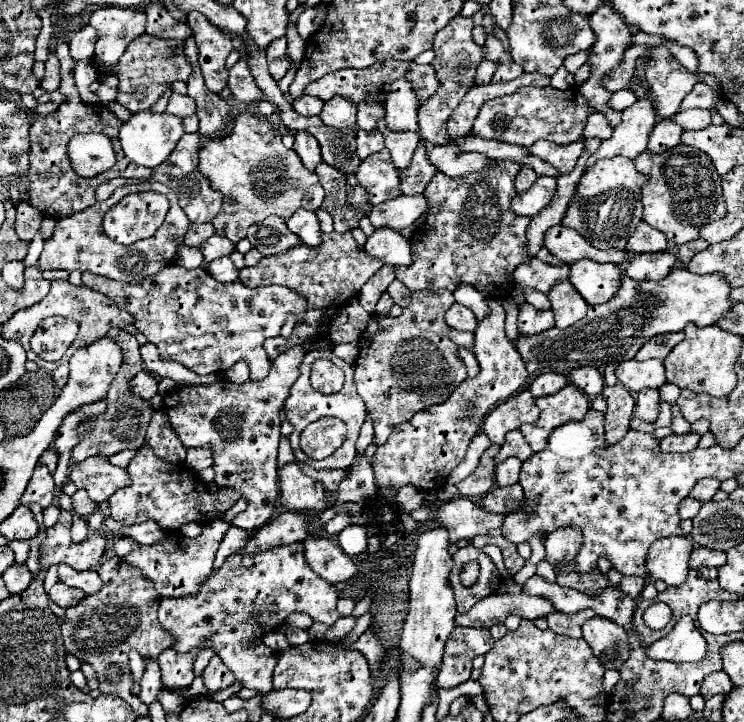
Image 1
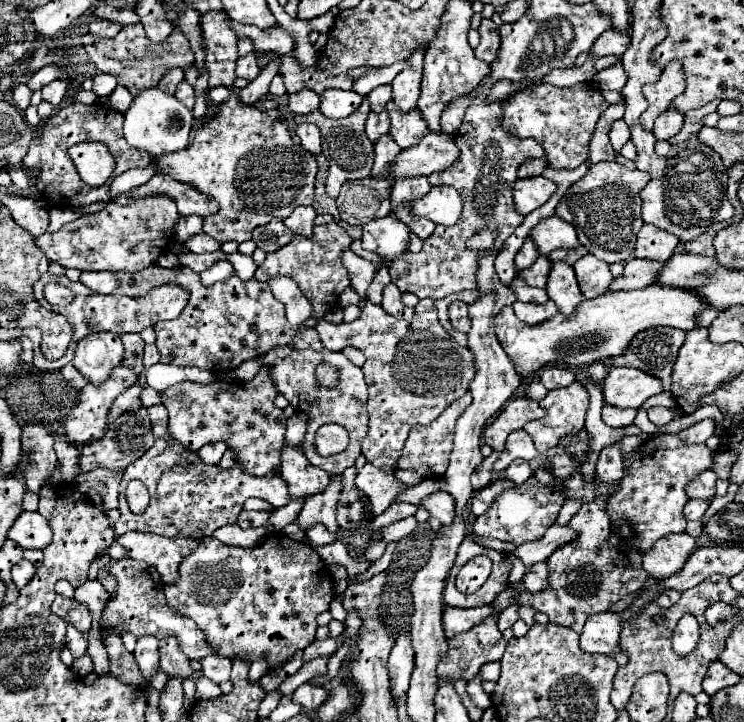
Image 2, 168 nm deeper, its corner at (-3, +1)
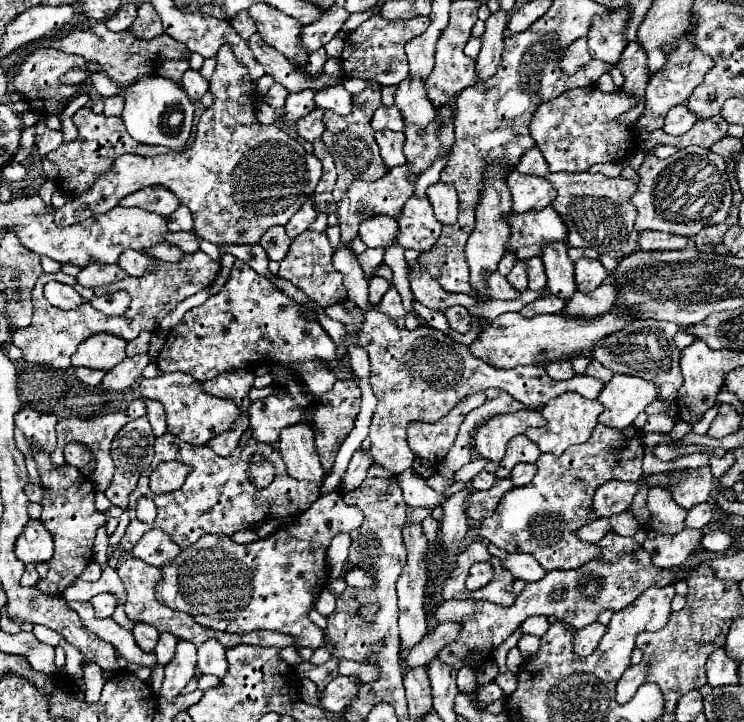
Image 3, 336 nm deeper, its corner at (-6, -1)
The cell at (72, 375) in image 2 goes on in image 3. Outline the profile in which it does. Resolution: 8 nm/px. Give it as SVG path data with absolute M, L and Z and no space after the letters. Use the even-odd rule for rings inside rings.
M76 368L76 376L84 382L84 384L88 384L88 386L98 386L100 382L102 382L102 378L104 378L104 370L90 370L90 368Z

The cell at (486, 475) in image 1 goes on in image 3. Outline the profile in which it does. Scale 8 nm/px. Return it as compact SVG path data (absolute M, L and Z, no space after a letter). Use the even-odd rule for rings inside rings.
M488 462L486 468L472 478L472 482L470 482L472 488L474 490L490 490L496 482L496 468L498 468L496 462Z

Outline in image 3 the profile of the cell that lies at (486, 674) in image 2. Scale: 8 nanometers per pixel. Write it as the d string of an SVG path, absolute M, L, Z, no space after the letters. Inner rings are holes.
M506 672L506 674L500 674L500 676L496 678L496 682L498 682L498 686L504 690L504 694L510 696L510 694L516 690L516 686L518 686L518 676L512 674L512 672Z

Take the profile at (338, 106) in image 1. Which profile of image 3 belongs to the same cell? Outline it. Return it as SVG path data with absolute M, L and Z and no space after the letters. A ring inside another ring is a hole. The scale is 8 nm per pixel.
M328 86L326 90L318 90L314 102L318 108L334 110L340 116L346 116L352 110L352 96L344 90L344 86Z

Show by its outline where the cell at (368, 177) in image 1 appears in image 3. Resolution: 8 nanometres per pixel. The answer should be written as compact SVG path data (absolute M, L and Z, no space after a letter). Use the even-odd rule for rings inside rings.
M382 130L382 132L374 132L374 138L380 146L380 154L382 160L388 168L394 166L402 166L402 162L406 162L404 154L402 154L402 146L404 146L404 132L390 132L390 130Z

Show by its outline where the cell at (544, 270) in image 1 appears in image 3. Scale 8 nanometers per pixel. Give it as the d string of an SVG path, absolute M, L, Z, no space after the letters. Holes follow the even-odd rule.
M530 258L530 260L526 260L526 268L528 268L528 288L530 290L546 288L546 272L544 272L542 260Z

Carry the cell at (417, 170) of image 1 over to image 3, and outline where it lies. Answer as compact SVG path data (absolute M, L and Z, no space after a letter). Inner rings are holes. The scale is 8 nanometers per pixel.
M408 198L408 202L402 208L402 214L398 216L400 234L396 242L402 248L412 248L418 252L428 252L434 248L434 242L440 236L442 224L434 218L432 206L428 198Z

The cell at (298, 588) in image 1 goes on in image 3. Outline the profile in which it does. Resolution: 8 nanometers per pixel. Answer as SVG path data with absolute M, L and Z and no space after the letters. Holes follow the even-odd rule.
M338 492L320 496L306 512L302 512L294 522L284 524L274 534L252 544L236 544L230 536L214 534L204 536L194 546L188 546L174 562L162 566L162 578L156 586L156 598L172 610L186 612L206 628L246 634L254 630L276 630L296 638L294 646L308 646L316 650L322 646L322 630L310 622L308 610L314 606L316 598L328 584L326 572L326 550L338 532L352 532L362 524L362 512L354 506L344 504Z

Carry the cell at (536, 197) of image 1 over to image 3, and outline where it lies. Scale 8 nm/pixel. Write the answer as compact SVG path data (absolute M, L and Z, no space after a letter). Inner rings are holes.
M510 172L506 178L506 184L510 188L512 200L514 200L514 212L528 212L528 210L542 210L552 204L556 198L554 186L546 178Z

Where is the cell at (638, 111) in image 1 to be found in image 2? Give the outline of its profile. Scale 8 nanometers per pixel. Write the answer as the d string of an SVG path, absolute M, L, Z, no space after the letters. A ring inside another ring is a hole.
M673 62L673 64L669 64L663 70L661 78L655 84L649 84L649 86L643 88L643 94L645 94L647 102L649 102L649 108L641 114L641 126L643 126L643 130L651 132L655 118L659 114L663 114L669 108L671 100L675 96L679 96L683 90L685 90L685 82L683 82L681 64Z

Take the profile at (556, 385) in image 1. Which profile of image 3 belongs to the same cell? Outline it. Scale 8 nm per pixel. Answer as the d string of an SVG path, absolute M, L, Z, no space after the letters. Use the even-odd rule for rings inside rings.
M558 358L558 362L550 362L546 366L546 372L548 372L548 376L552 380L568 380L568 378L572 378L576 374L568 358Z

